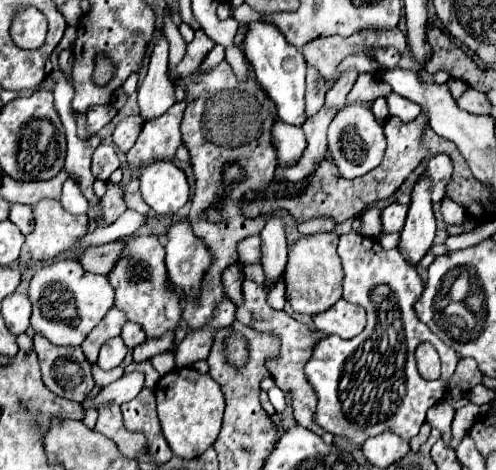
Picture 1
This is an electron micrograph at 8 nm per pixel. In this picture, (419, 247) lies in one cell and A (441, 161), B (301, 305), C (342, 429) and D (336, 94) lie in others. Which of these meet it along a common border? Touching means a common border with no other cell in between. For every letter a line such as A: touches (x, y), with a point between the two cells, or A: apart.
A: touches (429, 187)
B: apart
C: touches (404, 259)
D: apart

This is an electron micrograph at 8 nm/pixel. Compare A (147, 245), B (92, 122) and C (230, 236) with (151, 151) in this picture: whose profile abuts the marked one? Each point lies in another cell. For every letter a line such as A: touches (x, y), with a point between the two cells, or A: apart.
A: apart
B: apart
C: touches (180, 123)

